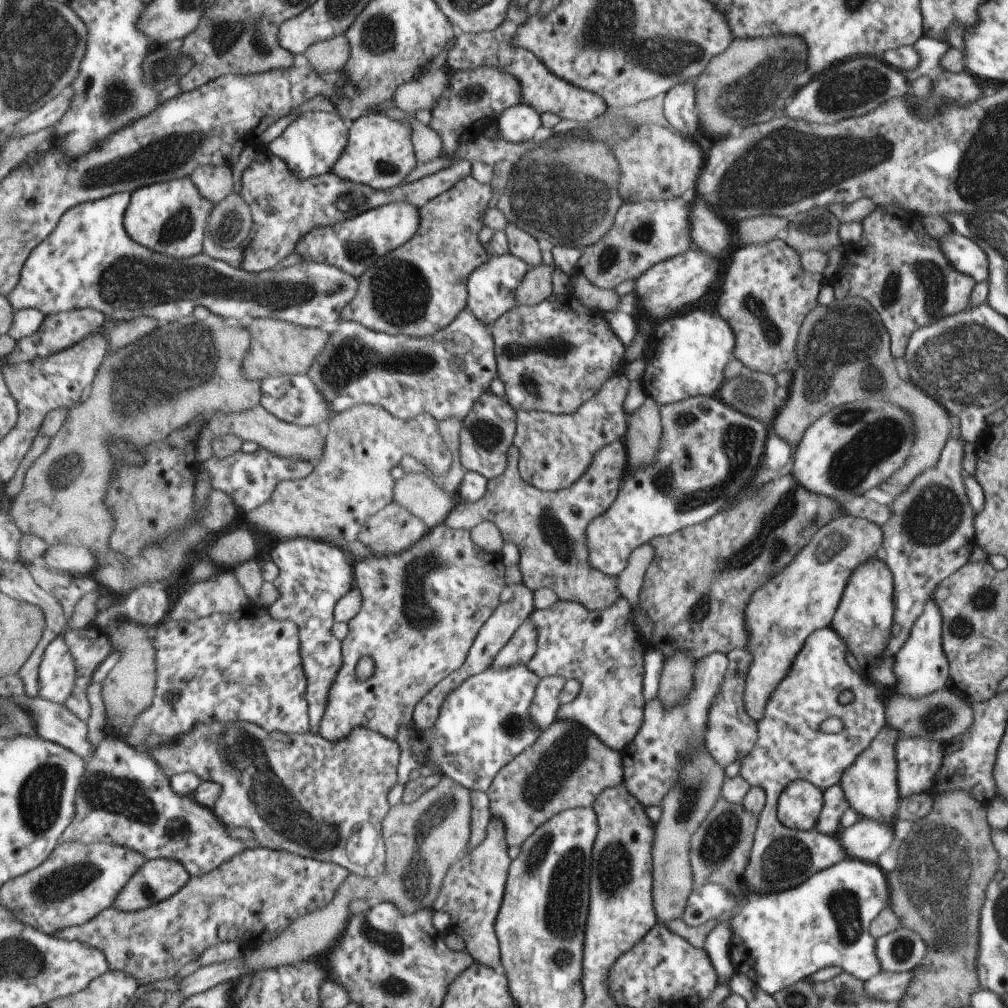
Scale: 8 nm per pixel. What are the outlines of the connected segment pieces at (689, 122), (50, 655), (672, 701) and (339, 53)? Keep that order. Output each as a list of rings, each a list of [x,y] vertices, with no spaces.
[[[695,78],[679,83],[667,91],[662,100],[663,116],[675,132],[694,139],[695,133],[701,132],[701,125],[695,112],[694,84]]]
[[[63,636],[47,647],[39,667],[39,696],[57,704],[65,704],[74,691],[77,669]]]
[[[679,650],[662,664],[656,698],[665,709],[679,705],[691,692],[694,664],[690,653],[681,653]]]
[[[343,34],[311,44],[303,52],[299,61],[312,66],[312,69],[319,75],[324,75],[343,70],[351,56],[351,51],[349,41]]]

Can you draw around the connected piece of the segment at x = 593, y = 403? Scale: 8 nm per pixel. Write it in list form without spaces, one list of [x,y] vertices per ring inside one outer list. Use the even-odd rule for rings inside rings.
[[[622,373],[611,375],[602,388],[595,395],[577,407],[571,414],[553,414],[545,411],[518,411],[516,416],[516,431],[514,432],[513,446],[518,450],[518,475],[523,482],[533,485],[542,491],[558,491],[571,486],[585,474],[587,467],[593,462],[594,454],[607,446],[610,442],[621,441],[625,438],[628,417],[622,410],[625,402],[628,380]]]

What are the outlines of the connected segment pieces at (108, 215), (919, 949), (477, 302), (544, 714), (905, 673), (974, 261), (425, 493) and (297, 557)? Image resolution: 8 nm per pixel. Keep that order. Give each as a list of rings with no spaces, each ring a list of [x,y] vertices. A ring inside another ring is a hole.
[[[117,193],[98,201],[89,201],[70,208],[49,238],[30,254],[15,290],[6,297],[15,312],[37,309],[44,315],[57,315],[73,309],[91,307],[105,313],[111,323],[127,322],[139,317],[151,317],[161,324],[192,316],[197,306],[205,306],[211,314],[246,323],[249,319],[281,319],[302,327],[333,324],[355,298],[358,278],[334,265],[299,262],[283,269],[269,269],[260,274],[233,267],[207,254],[186,259],[155,252],[135,242],[126,231],[125,215],[132,193]]]
[[[903,926],[875,939],[875,952],[883,973],[911,971],[919,964],[925,951],[926,944],[922,938]]]
[[[511,253],[491,255],[491,258],[483,263],[483,268],[479,268],[479,272],[475,272],[475,276],[471,276],[471,280],[466,280],[465,308],[474,313],[475,318],[484,325],[490,326],[497,322],[498,316],[517,306],[514,290],[528,267],[525,260],[513,256]]]
[[[559,675],[541,676],[534,698],[529,708],[529,716],[536,728],[542,732],[554,720],[555,712],[559,708],[558,694],[566,679]]]
[[[932,595],[923,605],[922,614],[919,615],[908,632],[908,637],[899,648],[897,654],[893,655],[891,672],[896,678],[894,692],[902,697],[910,699],[923,698],[945,688],[948,684],[948,660],[942,651],[941,644],[941,615],[932,601]]]
[[[947,231],[937,240],[941,242],[941,250],[955,270],[969,275],[975,283],[988,280],[986,254],[971,239],[955,231]]]
[[[404,473],[395,480],[394,499],[391,501],[403,506],[407,512],[419,517],[429,528],[443,524],[445,515],[458,501],[443,492],[431,479],[421,473]]]
[[[297,537],[281,541],[271,553],[279,574],[272,584],[280,597],[269,606],[275,620],[293,621],[301,629],[302,663],[307,680],[306,699],[309,701],[310,730],[317,734],[326,714],[330,692],[342,670],[342,641],[332,630],[337,603],[349,592],[353,592],[354,563],[345,550],[323,541]]]

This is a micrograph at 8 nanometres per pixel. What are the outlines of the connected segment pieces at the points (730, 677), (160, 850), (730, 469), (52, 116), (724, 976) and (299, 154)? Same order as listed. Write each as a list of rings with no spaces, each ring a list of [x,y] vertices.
[[[741,646],[739,649],[733,649],[728,652],[726,659],[728,663],[723,673],[718,693],[714,696],[707,713],[706,733],[703,738],[704,746],[708,750],[710,757],[717,761],[717,764],[723,769],[731,762],[749,755],[758,740],[757,724],[745,712],[745,704],[743,702],[746,676],[750,668],[750,652],[745,646]]]
[[[105,737],[93,748],[90,758],[85,762],[85,776],[76,794],[77,815],[63,833],[63,843],[110,842],[142,852],[149,861],[177,859],[185,865],[191,875],[210,873],[243,851],[259,847],[257,842],[244,843],[241,839],[231,836],[228,827],[215,814],[214,809],[202,805],[193,796],[179,796],[159,761],[152,754],[144,753],[123,742],[121,738]]]
[[[694,396],[677,401],[676,403],[660,406],[658,409],[660,412],[662,435],[660,436],[660,450],[656,454],[656,461],[649,467],[636,469],[633,475],[627,476],[624,479],[623,488],[619,489],[619,494],[616,495],[612,505],[603,514],[597,515],[593,522],[587,526],[587,532],[585,532],[585,542],[586,548],[589,550],[589,564],[591,568],[595,568],[599,572],[609,576],[618,575],[626,567],[627,562],[629,562],[629,556],[634,548],[643,543],[648,543],[649,539],[665,537],[666,535],[673,534],[673,532],[678,531],[680,528],[702,523],[715,513],[733,506],[745,491],[745,488],[749,486],[750,480],[753,479],[754,474],[757,472],[759,464],[762,463],[761,456],[763,454],[763,442],[765,442],[765,428],[761,426],[761,422],[757,422],[754,418],[747,418],[746,415],[731,410],[729,406],[721,404],[717,398],[713,398],[713,396]]]
[[[67,90],[50,100],[37,112],[26,116],[11,128],[12,137],[22,137],[26,134],[39,132],[49,127],[55,127],[71,108],[72,100],[75,97],[73,90]]]
[[[723,921],[717,923],[706,936],[703,949],[709,954],[711,964],[717,974],[718,984],[730,982],[735,975],[733,961],[730,956],[732,928]]]
[[[305,111],[267,145],[267,150],[287,163],[290,171],[301,179],[331,174],[350,140],[350,127],[337,113]]]

